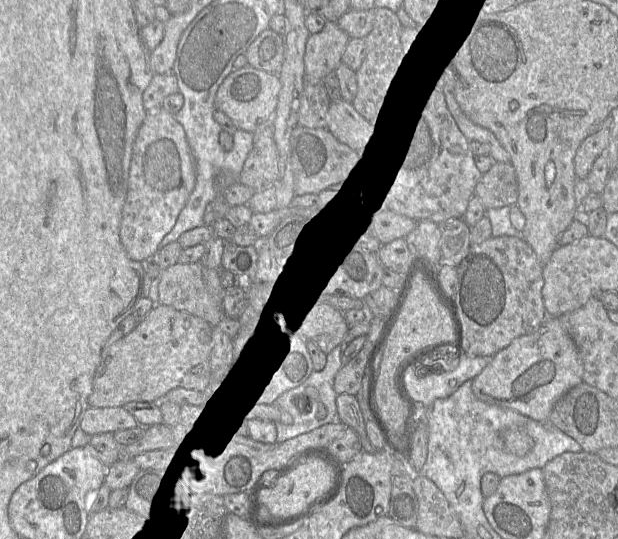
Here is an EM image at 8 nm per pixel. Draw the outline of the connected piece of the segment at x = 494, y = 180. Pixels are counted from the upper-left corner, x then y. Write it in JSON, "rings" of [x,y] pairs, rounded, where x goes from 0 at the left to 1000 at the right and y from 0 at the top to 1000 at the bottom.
{"rings":[[[799,301],[770,341],[772,362],[786,390],[830,382],[838,369],[835,319],[825,301]]]}

